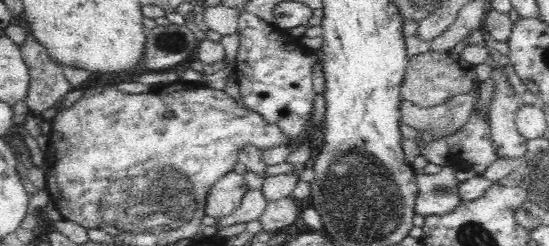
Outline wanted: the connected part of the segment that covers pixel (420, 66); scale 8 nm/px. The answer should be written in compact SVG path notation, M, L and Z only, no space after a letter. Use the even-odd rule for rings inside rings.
M427 51L408 58L403 84L400 88L401 99L418 107L436 107L460 94L476 90L481 83L477 80L476 65L463 59L463 56L449 51Z

